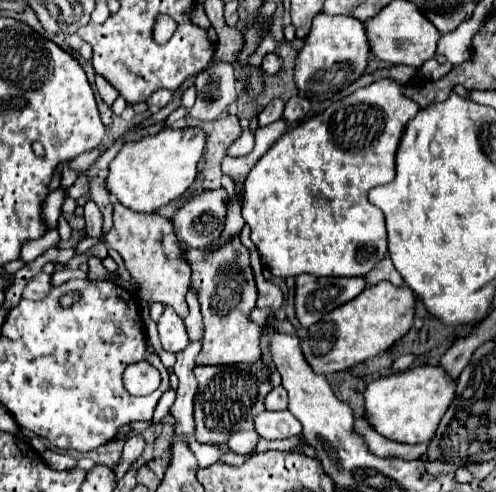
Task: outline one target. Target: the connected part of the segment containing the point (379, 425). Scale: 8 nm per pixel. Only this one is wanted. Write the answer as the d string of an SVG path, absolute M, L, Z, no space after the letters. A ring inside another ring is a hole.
M438 366L410 368L406 372L388 374L372 380L364 390L362 418L392 442L418 444L434 436L444 412L454 400L456 384Z

